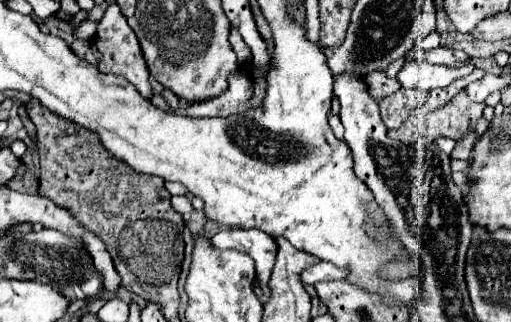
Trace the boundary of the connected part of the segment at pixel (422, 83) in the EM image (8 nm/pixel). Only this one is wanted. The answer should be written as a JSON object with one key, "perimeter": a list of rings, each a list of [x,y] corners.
{"perimeter":[[[466,59],[462,67],[444,67],[430,65],[426,61],[408,61],[398,73],[398,81],[402,87],[412,87],[420,91],[432,91],[436,87],[448,87],[452,81],[470,75],[476,69],[474,59]]]}

